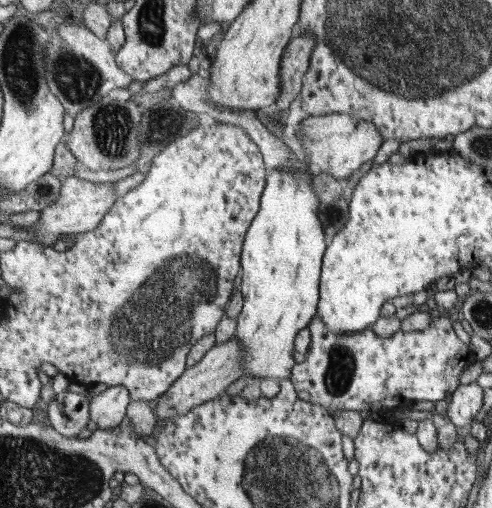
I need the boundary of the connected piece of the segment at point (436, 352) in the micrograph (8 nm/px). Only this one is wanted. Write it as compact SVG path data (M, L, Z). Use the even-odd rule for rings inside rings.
M315 316L308 327L312 343L305 354L304 362L296 363L288 378L295 384L297 393L303 394L309 403L324 407L330 416L335 411L357 411L365 416L385 412L393 407L410 406L411 402L428 401L436 403L448 400L454 389L461 384L464 368L472 362L462 360L462 342L452 332L448 317L434 317L425 330L396 332L389 338L381 338L370 328L363 332L336 335Z

